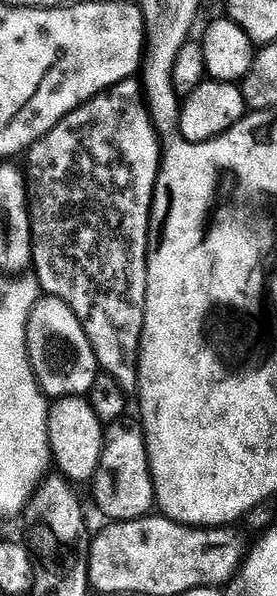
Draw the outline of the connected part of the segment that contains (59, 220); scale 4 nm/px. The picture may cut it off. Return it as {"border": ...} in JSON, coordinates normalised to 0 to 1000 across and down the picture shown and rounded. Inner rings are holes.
{"border":[[[469,133],[469,134],[458,134],[458,136],[433,136],[433,138],[430,138],[430,139],[415,139],[415,141],[412,141],[412,143],[404,143],[404,144],[401,144],[401,148],[394,148],[394,149],[379,149],[379,151],[375,151],[375,153],[368,153],[368,156],[361,156],[361,158],[357,158],[357,159],[343,159],[343,161],[339,161],[339,163],[332,163],[332,164],[329,164],[329,168],[325,168],[325,169],[318,169],[318,171],[314,171],[314,173],[300,173],[300,174],[292,174],[292,176],[289,176],[289,178],[285,178],[285,180],[282,180],[282,183],[274,183],[274,185],[271,185],[271,186],[256,186],[256,193],[242,193],[242,195],[238,195],[238,196],[235,196],[235,198],[227,198],[227,200],[224,200],[224,203],[217,203],[217,205],[213,205],[213,208],[206,208],[206,210],[202,210],[202,213],[195,213],[195,215],[191,215],[191,216],[188,216],[188,220],[184,220],[184,221],[177,221],[177,223],[173,223],[173,225],[170,225],[170,227],[155,227],[155,233],[141,233],[141,235],[137,235],[137,237],[130,237],[130,240],[126,240],[126,242],[119,242],[119,245],[112,245],[112,248],[108,248],[108,250],[105,250],[105,252],[101,252],[101,253],[97,253],[97,265],[101,265],[101,263],[105,263],[105,284],[101,284],[101,282],[97,282],[97,322],[101,322],[101,326],[105,326],[105,361],[108,361],[108,391],[112,391],[112,394],[116,394],[116,396],[119,396],[119,431],[116,431],[116,446],[112,446],[112,451],[116,451],[116,456],[119,456],[119,458],[123,458],[123,460],[126,460],[126,463],[130,463],[130,466],[134,466],[134,475],[137,475],[137,480],[141,480],[141,485],[144,485],[144,490],[148,490],[148,492],[152,492],[152,493],[162,493],[162,495],[173,495],[173,497],[181,497],[181,498],[195,498],[195,500],[199,500],[199,502],[227,502],[227,508],[242,508],[242,515],[256,515],[256,522],[271,522],[271,529],[274,529],[274,530],[278,530],[278,534],[282,534],[282,535],[285,535],[285,542],[300,542],[300,555],[314,555],[314,569],[329,569],[329,582],[332,582],[332,584],[336,584],[336,587],[339,587],[339,589],[343,589],[343,602],[347,602],[347,604],[350,604],[350,611],[354,611],[354,614],[357,614],[357,619],[361,619],[361,624],[368,624],[368,626],[383,626],[383,628],[386,628],[386,629],[401,629],[401,633],[404,633],[404,634],[408,634],[408,636],[415,636],[415,639],[419,639],[419,641],[422,641],[422,643],[430,643],[430,649],[444,649],[444,651],[448,651],[448,653],[451,653],[451,658],[455,658],[455,659],[462,659],[462,661],[469,661],[469,663],[480,663],[480,661],[491,661],[491,658],[495,658],[495,611],[498,611],[498,609],[502,609],[502,596],[505,596],[505,594],[509,594],[509,564],[513,564],[513,562],[516,562],[516,535],[520,535],[520,534],[523,534],[523,510],[527,510],[527,508],[531,508],[531,441],[534,441],[534,440],[538,440],[538,428],[542,428],[542,423],[545,423],[545,404],[542,404],[542,411],[538,411],[538,369],[545,369],[545,367],[552,367],[552,369],[556,369],[556,364],[560,364],[560,359],[556,359],[556,356],[552,356],[552,329],[556,329],[556,327],[560,327],[560,320],[563,320],[563,319],[567,319],[567,295],[570,295],[570,294],[578,294],[578,292],[581,292],[581,265],[585,265],[585,262],[588,262],[588,237],[585,237],[585,232],[581,232],[581,230],[578,230],[578,228],[574,228],[574,225],[570,225],[570,220],[567,220],[567,213],[563,213],[563,210],[556,210],[556,208],[552,208],[552,200],[549,200],[549,196],[542,196],[542,193],[538,193],[538,178],[534,178],[534,174],[531,174],[531,163],[527,163],[527,158],[523,158],[523,156],[520,156],[520,154],[516,154],[516,143],[513,143],[513,149],[509,149],[509,143],[505,143],[505,139],[502,139],[502,138],[505,138],[505,134],[495,134],[495,133]]]}

